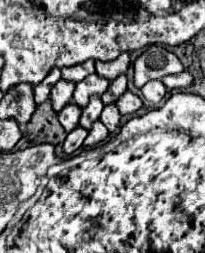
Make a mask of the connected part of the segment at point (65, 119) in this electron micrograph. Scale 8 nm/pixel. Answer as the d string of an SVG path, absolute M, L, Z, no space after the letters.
M68 102L68 104L60 110L58 118L60 118L60 124L66 128L66 132L70 132L74 126L78 126L80 112L82 112L82 108L78 108L78 104L74 104L74 102Z

